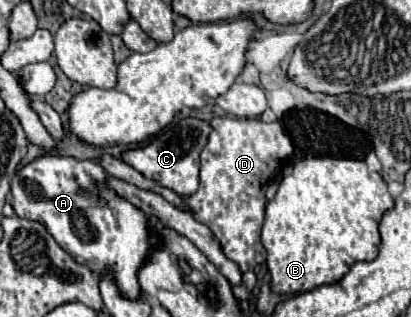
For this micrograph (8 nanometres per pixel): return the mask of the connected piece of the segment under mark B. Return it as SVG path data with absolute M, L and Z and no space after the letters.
M303 158L287 165L273 199L267 201L261 242L267 253L266 264L275 294L309 292L323 284L339 282L347 270L361 260L373 260L379 246L379 220L393 206L379 172L369 172L363 160L351 158Z

